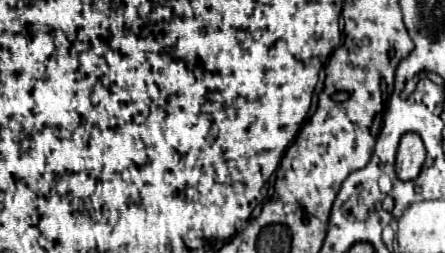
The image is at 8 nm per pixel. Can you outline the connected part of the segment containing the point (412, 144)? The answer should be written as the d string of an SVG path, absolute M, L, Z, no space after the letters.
M408 132L402 136L396 152L396 174L400 180L412 180L420 174L420 168L426 158L424 142L418 134Z

